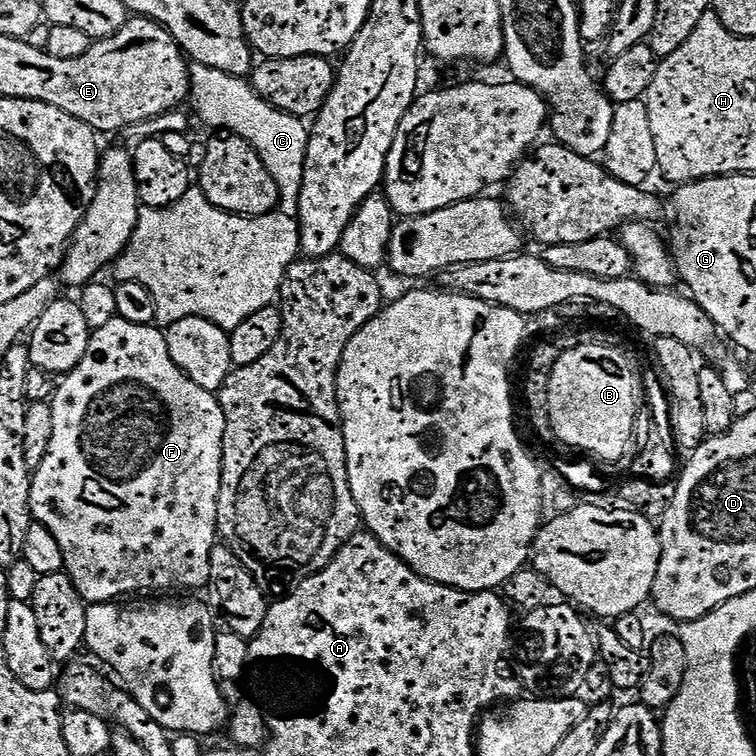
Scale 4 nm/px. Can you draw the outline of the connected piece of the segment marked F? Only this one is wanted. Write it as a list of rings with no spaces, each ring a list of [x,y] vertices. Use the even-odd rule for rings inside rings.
[[[115,318],[106,326],[95,329],[88,337],[82,359],[75,361],[72,373],[58,384],[50,403],[54,410],[54,435],[50,437],[50,450],[42,458],[42,466],[34,470],[30,506],[35,523],[46,526],[62,550],[64,571],[74,582],[85,605],[111,604],[121,598],[132,598],[135,592],[160,592],[156,594],[192,594],[195,588],[209,587],[210,554],[218,546],[218,494],[222,486],[222,454],[226,418],[219,399],[198,386],[170,358],[168,337],[159,327],[135,324]]]

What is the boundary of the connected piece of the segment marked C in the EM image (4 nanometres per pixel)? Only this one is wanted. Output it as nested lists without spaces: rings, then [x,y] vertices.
[[[193,63],[189,69],[189,85],[190,100],[196,103],[201,122],[216,128],[212,130],[227,130],[231,135],[250,142],[250,146],[262,158],[266,170],[270,170],[270,178],[278,182],[278,211],[287,216],[299,217],[309,125],[301,117],[286,114],[263,100],[247,79],[218,69]]]

